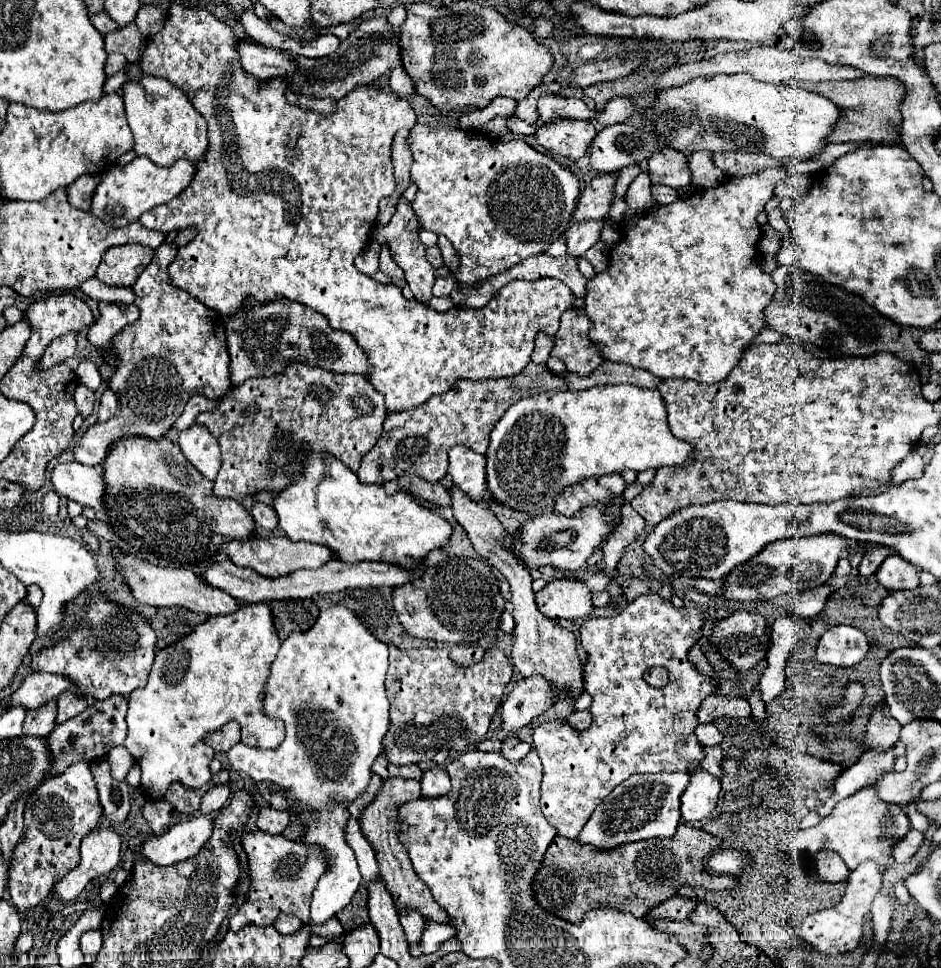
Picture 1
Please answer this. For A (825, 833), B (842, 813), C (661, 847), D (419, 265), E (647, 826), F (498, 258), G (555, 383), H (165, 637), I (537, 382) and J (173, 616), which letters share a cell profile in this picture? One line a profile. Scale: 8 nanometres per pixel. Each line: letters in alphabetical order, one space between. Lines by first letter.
A B
C
D
E
F
G I
H J

